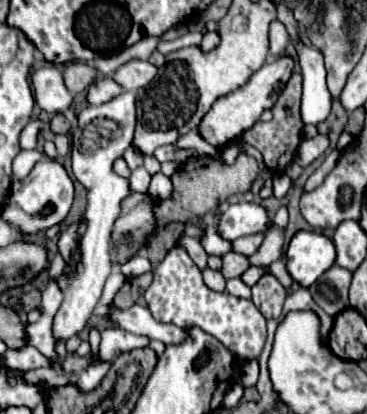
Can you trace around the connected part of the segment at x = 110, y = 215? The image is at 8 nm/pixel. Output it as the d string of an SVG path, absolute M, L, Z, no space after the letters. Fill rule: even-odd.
M123 92L119 98L105 102L101 106L87 106L77 116L79 126L73 132L71 146L71 168L73 176L83 184L87 192L87 208L85 208L85 234L81 238L81 262L75 268L75 274L65 290L65 300L55 314L53 320L53 336L55 338L71 338L79 334L87 324L93 306L97 304L103 284L113 270L113 258L109 252L109 238L117 216L121 214L121 204L125 198L133 194L129 180L115 174L113 164L123 152L131 146L133 130L135 130L135 96L131 92Z

